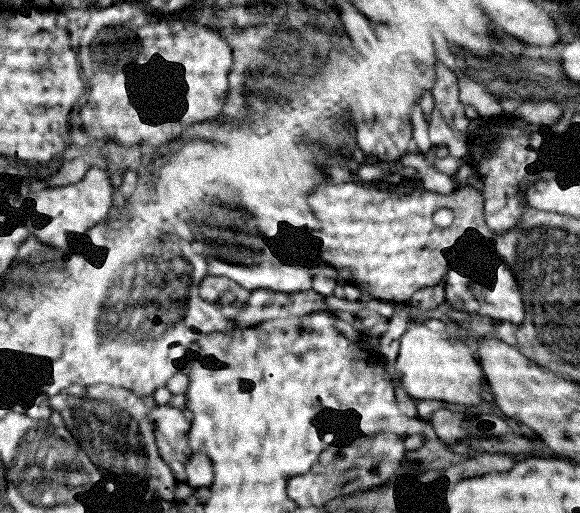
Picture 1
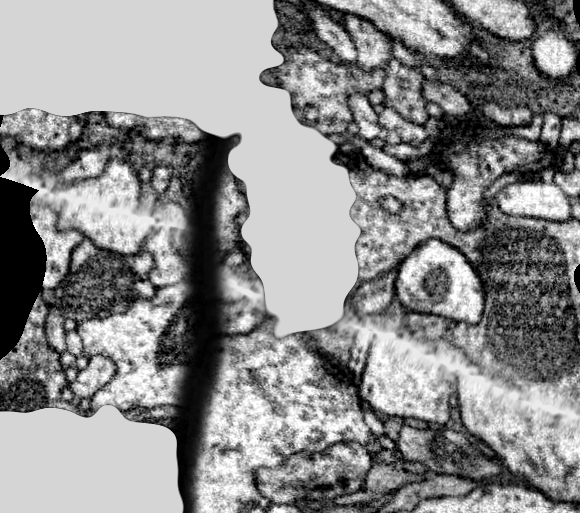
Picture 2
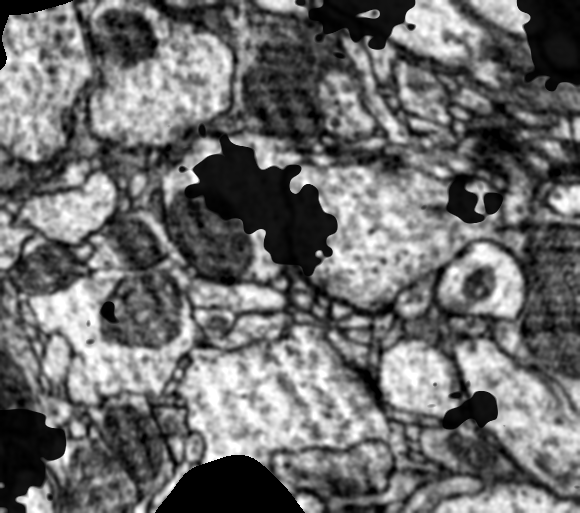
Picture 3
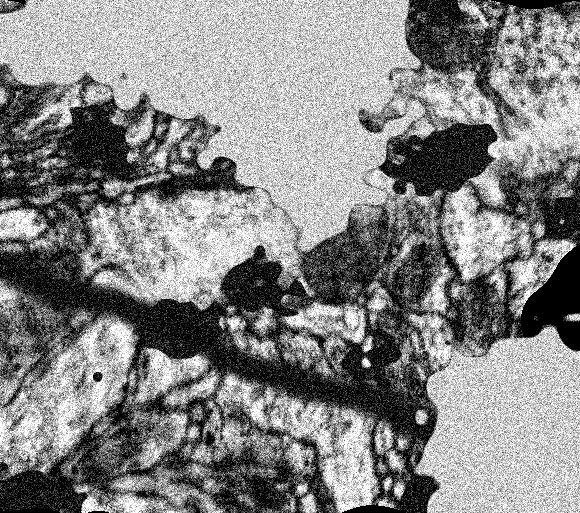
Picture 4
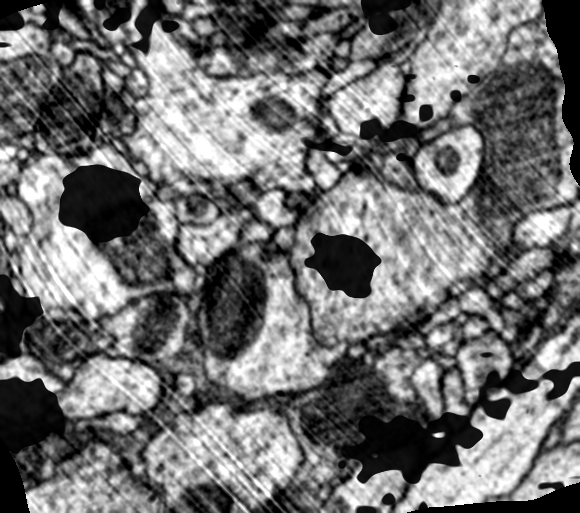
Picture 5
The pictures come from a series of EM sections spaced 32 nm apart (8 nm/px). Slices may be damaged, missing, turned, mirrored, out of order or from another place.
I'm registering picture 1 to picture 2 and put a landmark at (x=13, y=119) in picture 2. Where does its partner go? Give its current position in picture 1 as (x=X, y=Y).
(x=2, y=134)

